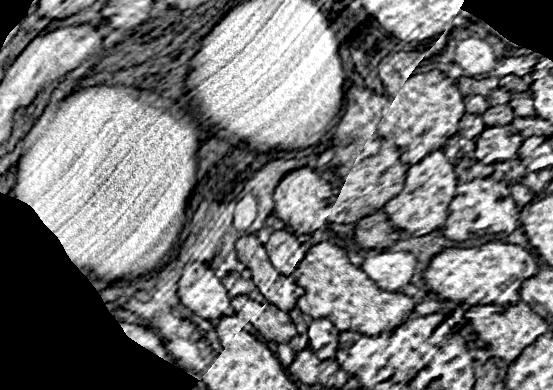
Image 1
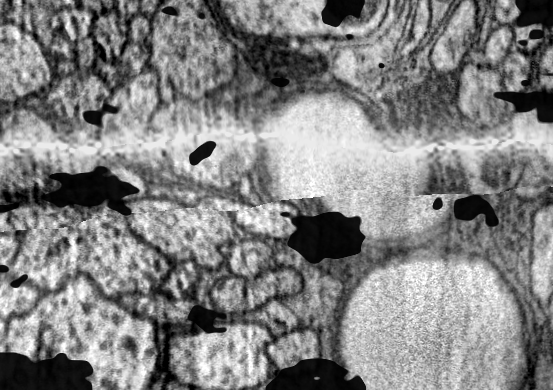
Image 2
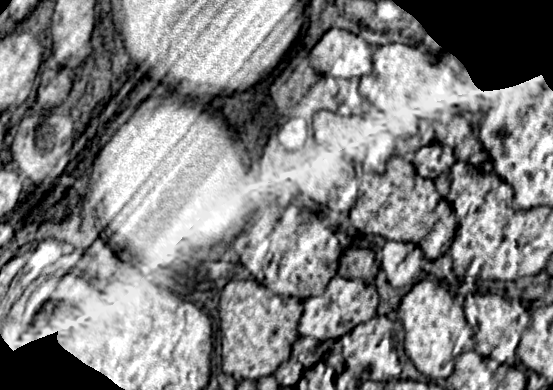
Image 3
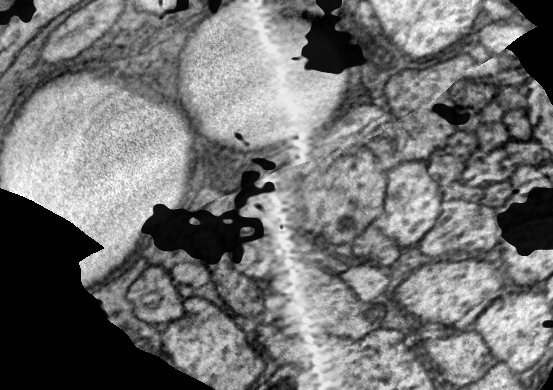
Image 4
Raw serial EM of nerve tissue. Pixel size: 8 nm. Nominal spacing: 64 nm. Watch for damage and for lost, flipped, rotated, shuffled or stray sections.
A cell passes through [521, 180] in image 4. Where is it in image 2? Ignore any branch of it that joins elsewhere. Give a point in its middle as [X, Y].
[85, 19]

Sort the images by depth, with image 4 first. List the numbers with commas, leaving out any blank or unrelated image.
4, 2, 1, 3

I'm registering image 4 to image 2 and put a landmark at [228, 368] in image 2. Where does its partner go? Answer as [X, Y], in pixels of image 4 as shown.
[201, 355]

